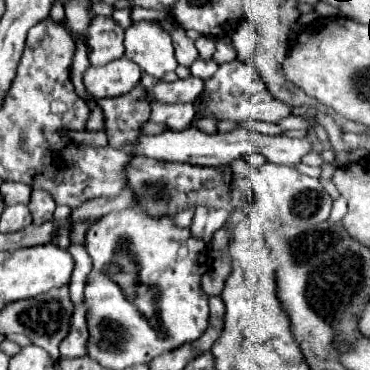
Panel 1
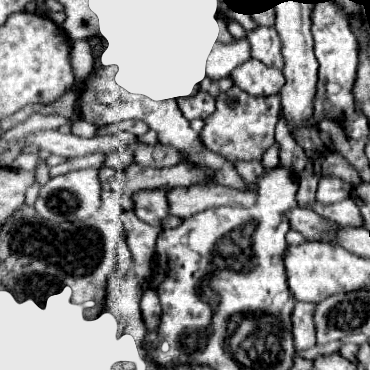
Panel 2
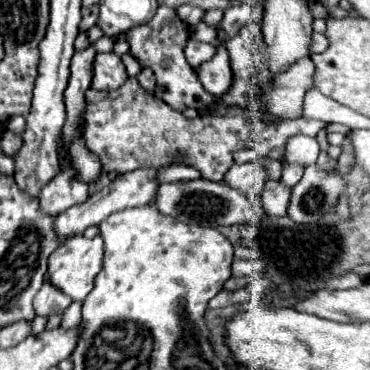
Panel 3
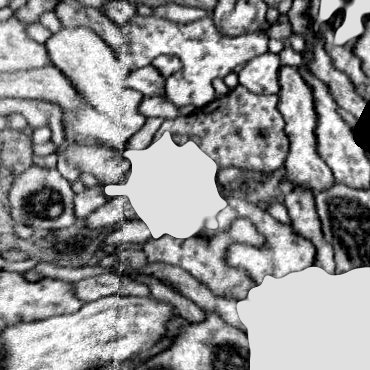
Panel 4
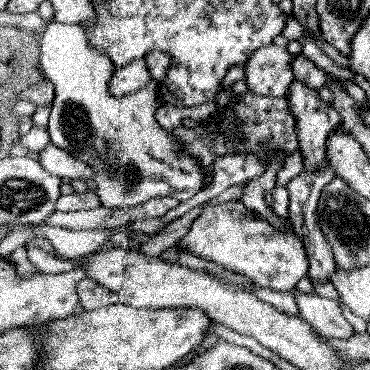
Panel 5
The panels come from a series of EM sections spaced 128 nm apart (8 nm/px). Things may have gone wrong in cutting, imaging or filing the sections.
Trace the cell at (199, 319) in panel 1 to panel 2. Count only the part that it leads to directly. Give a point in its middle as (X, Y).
(221, 277)

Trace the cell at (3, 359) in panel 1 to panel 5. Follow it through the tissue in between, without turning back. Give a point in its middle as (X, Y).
(324, 314)

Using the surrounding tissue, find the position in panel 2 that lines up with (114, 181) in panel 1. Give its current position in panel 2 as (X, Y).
(255, 181)

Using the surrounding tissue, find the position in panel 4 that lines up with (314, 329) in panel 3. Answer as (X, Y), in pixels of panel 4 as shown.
(62, 324)

